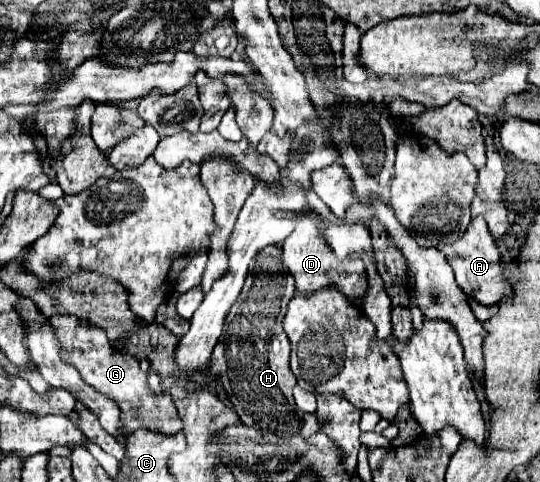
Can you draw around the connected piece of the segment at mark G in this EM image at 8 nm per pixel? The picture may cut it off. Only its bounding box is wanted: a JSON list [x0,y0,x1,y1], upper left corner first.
[51,314,183,434]

